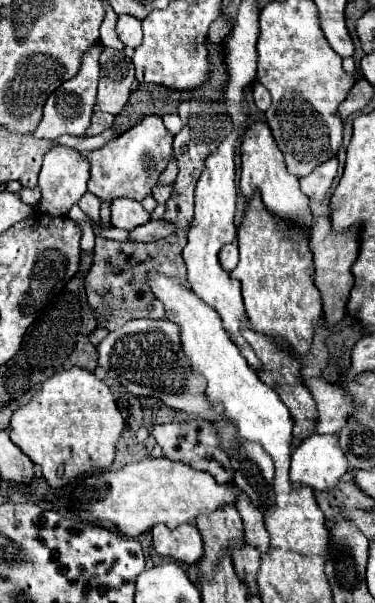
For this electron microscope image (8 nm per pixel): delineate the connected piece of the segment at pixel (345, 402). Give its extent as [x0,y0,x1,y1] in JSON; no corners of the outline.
[305,377,357,435]

